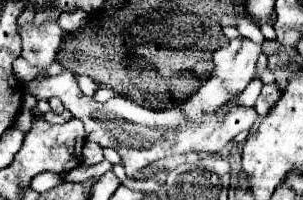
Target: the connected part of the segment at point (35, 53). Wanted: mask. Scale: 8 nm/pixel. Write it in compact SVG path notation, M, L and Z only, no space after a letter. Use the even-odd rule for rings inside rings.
M48 23L44 27L22 27L22 57L38 67L38 69L48 69L48 63L56 61L56 53L62 43L62 29L58 23Z

